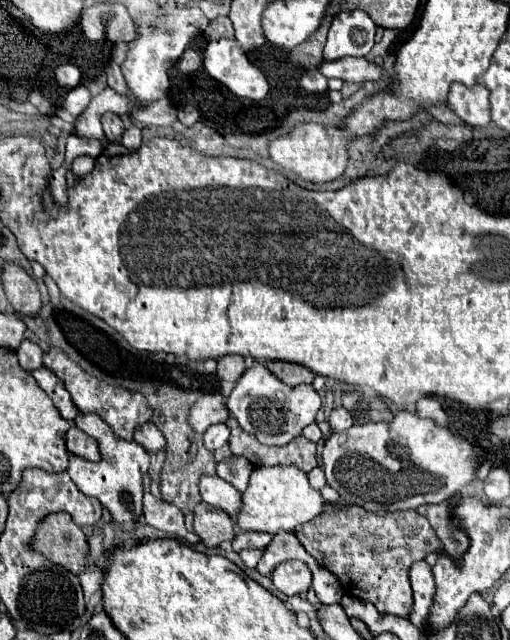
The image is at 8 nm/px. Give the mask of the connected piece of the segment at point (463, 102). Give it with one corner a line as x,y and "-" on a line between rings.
452,84
448,92
446,106
466,124
470,126
488,126
490,124
490,106
488,106
488,92
484,86
464,86

